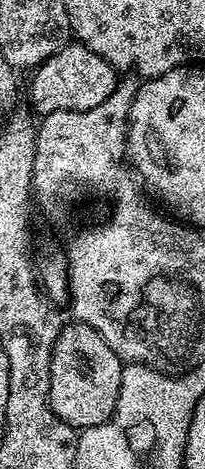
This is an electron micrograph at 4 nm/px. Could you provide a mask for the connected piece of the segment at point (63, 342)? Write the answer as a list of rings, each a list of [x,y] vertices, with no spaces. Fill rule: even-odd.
[[[80,322],[63,326],[52,348],[48,392],[51,409],[72,428],[81,430],[100,426],[117,409],[123,366],[120,357],[92,327]]]

